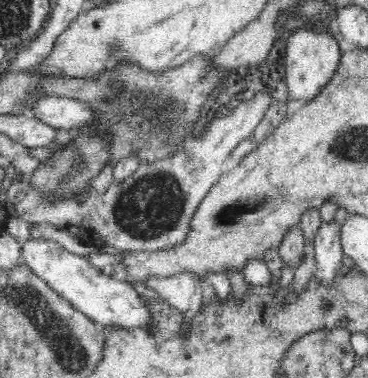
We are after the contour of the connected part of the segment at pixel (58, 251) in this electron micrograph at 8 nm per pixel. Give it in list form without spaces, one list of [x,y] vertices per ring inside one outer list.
[[[48,237],[26,238],[20,247],[21,260],[34,269],[58,294],[68,299],[80,312],[99,326],[122,323],[126,327],[143,323],[147,310],[130,281],[114,278],[106,269],[98,269],[88,257],[70,252],[60,243]]]

